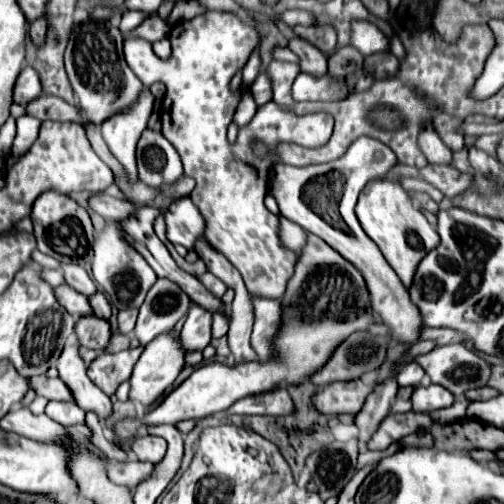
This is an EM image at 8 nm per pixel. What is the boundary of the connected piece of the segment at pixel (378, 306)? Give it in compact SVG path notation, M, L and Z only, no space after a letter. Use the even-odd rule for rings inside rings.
M360 136L348 146L346 154L340 156L338 160L316 166L304 166L304 168L286 166L286 164L274 166L270 170L270 194L276 198L282 216L294 220L310 234L322 238L342 258L352 262L362 272L366 286L370 290L372 310L378 312L378 316L386 322L388 330L392 332L392 338L416 342L416 328L422 326L420 314L416 312L416 306L408 300L406 286L390 268L378 246L366 236L354 214L356 200L362 188L366 186L366 182L376 176L388 174L388 170L396 162L398 160L394 152L386 144L368 136ZM312 202L316 206L312 206Z

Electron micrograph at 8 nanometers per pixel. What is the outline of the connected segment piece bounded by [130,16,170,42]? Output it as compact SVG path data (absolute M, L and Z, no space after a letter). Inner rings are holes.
M154 16L154 18L148 18L148 24L142 22L140 28L132 30L130 36L140 36L140 38L144 38L144 40L158 42L158 40L164 40L164 38L168 36L168 32L170 32L170 26L164 24L160 18Z

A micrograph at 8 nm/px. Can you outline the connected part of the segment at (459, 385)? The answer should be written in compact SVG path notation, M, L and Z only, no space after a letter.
M462 344L436 346L432 352L416 356L414 362L424 368L434 384L448 388L456 398L470 388L486 386L490 376L490 364Z

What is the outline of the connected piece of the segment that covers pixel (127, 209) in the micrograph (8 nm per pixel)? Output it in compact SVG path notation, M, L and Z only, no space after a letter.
M106 194L92 196L90 198L90 206L98 214L102 214L104 218L116 218L116 220L126 220L132 214L136 214L136 210L138 210L128 200L118 200L118 198L112 198L112 196L106 196Z

